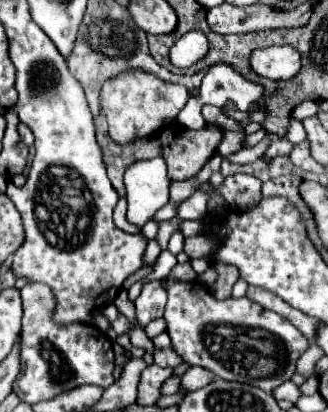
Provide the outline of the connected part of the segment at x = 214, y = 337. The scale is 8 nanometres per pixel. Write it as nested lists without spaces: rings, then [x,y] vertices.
[[[198,280],[178,282],[178,284],[164,282],[164,286],[168,290],[168,304],[164,314],[166,330],[168,330],[168,336],[172,338],[172,348],[182,356],[184,362],[208,368],[216,372],[218,378],[224,378],[224,380],[236,380],[236,382],[246,382],[250,386],[258,386],[264,392],[274,390],[274,386],[280,386],[282,382],[290,380],[296,374],[296,362],[308,348],[308,342],[290,320],[276,314],[274,310],[268,310],[256,304],[248,296],[218,300]]]

